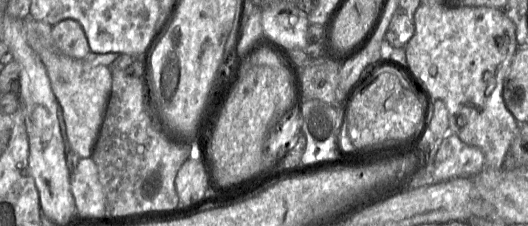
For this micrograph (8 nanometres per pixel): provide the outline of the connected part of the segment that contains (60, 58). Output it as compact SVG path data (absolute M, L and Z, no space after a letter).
M30 16L24 21L26 40L45 65L52 91L62 110L69 144L80 158L92 158L111 94L111 69L66 56L52 38L51 25Z

